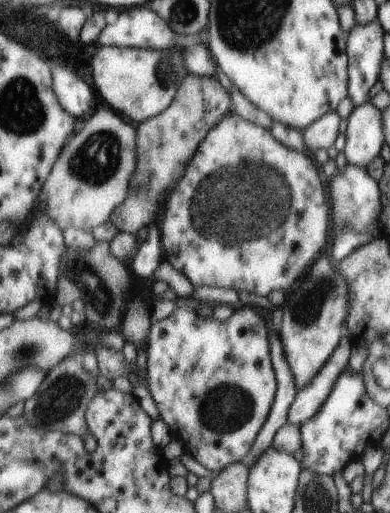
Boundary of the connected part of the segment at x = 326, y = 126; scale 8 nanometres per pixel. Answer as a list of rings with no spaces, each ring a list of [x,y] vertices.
[[[332,112],[328,115],[322,115],[318,121],[312,123],[308,129],[302,130],[302,137],[306,148],[312,151],[328,149],[334,146],[338,134],[343,130],[344,121],[340,118],[338,113]]]

